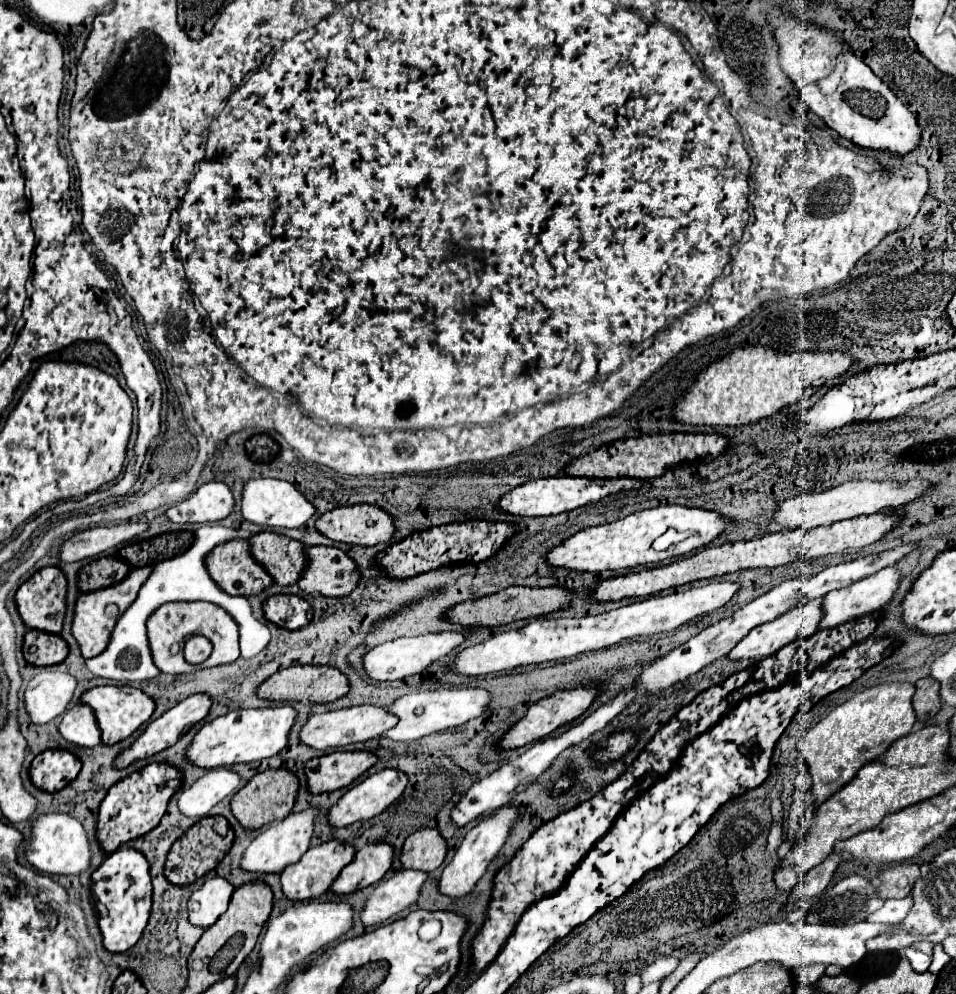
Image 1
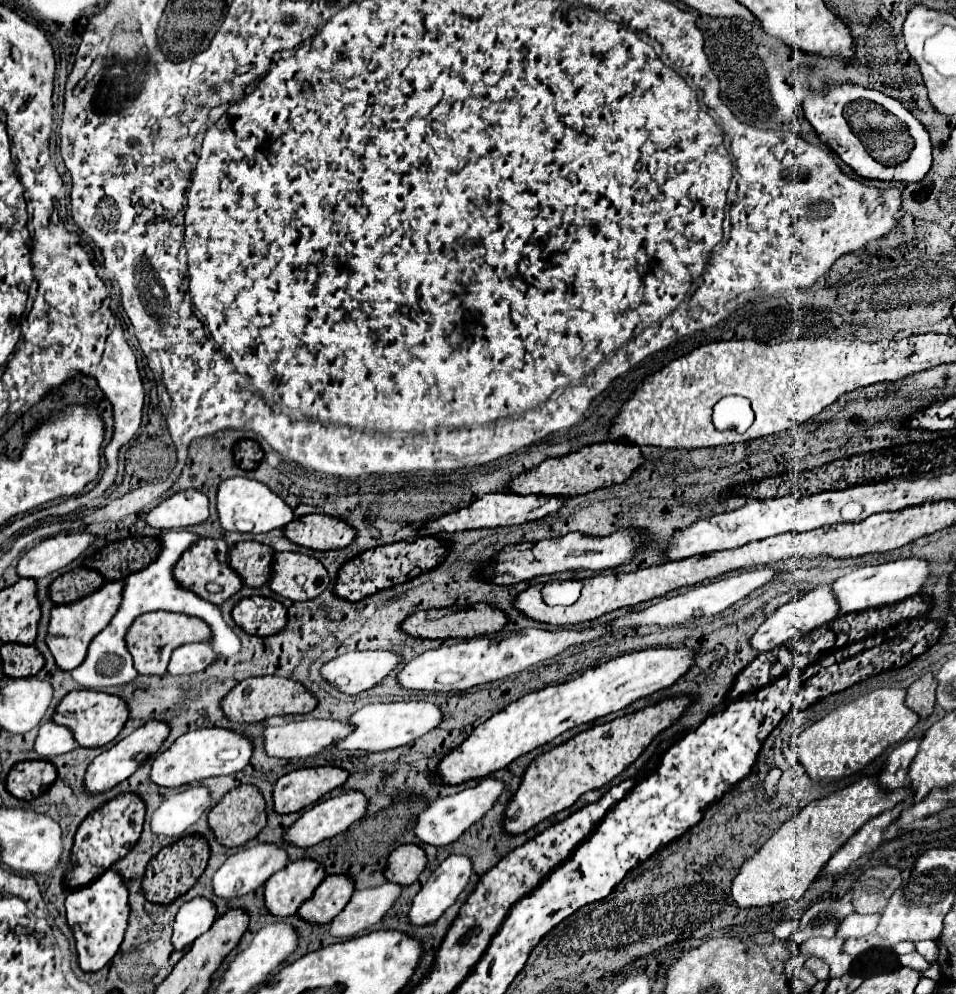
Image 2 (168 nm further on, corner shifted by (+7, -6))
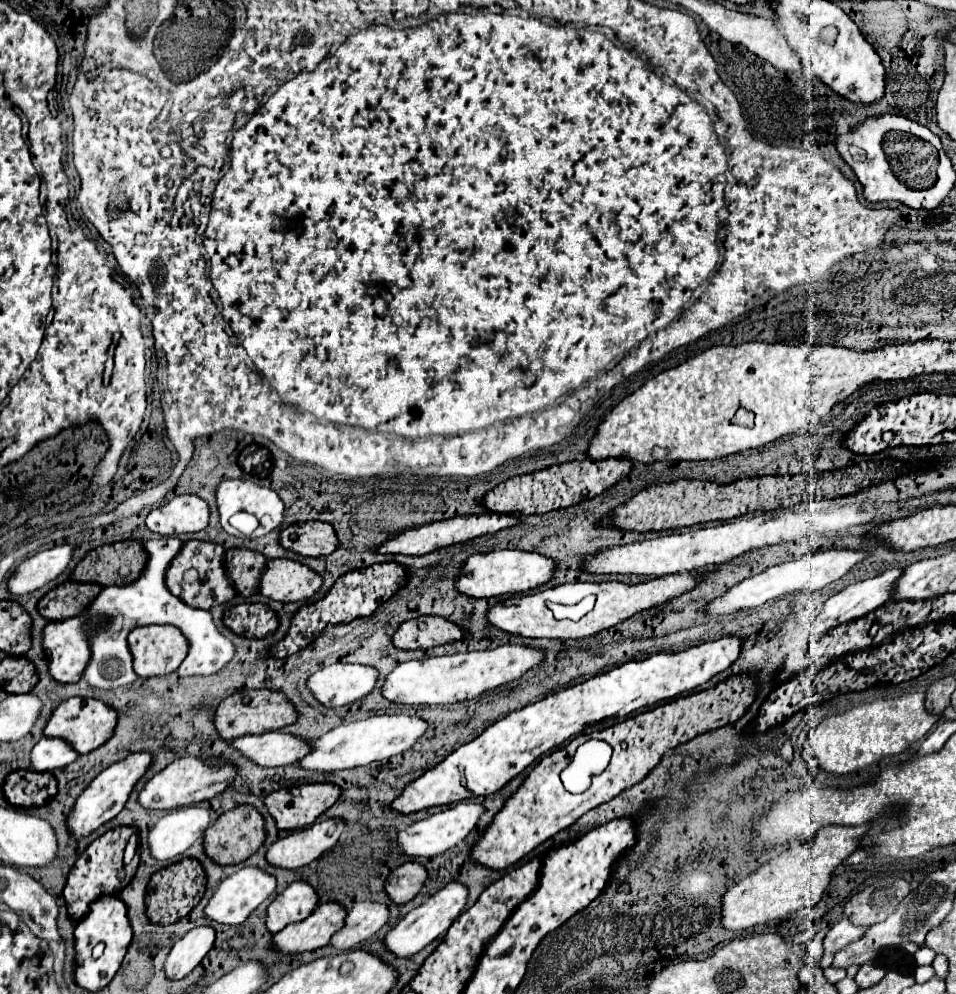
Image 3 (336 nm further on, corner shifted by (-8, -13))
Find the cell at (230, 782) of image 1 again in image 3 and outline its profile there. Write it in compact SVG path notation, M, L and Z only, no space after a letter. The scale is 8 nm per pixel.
M196 804L162 814L158 824L148 832L152 856L158 860L170 860L176 854L184 854L196 840L204 838L208 826L210 812Z

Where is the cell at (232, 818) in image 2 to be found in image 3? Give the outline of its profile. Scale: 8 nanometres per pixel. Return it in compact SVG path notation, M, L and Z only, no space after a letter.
M250 804L236 806L228 812L224 812L204 834L204 850L206 854L220 864L238 864L244 862L248 856L252 856L260 846L266 842L266 828L264 828L264 816Z

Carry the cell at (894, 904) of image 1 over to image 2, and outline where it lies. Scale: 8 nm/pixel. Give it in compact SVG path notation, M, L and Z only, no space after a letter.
M859 913L847 915L841 921L841 927L837 927L837 937L841 937L841 939L863 937L863 935L875 931L873 927L877 927L877 923L879 923L879 915L859 915Z

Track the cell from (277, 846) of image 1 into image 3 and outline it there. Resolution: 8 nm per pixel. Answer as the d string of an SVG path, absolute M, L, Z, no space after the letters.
M244 866L238 872L234 872L232 876L228 876L226 880L220 882L216 894L212 896L212 900L206 906L206 916L214 922L222 922L222 924L242 924L252 910L256 910L268 896L272 896L272 892L276 890L276 878L268 872L264 872L258 866Z

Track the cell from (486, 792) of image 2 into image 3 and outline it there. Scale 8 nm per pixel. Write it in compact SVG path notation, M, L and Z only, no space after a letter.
M458 802L452 808L446 808L438 814L432 814L432 816L424 818L424 820L420 820L420 822L416 822L416 824L412 824L406 830L400 832L398 844L402 846L402 854L406 854L406 856L426 856L426 858L444 854L446 850L458 846L458 842L464 840L476 828L476 822L480 820L482 814L484 814L484 806L474 804L474 802Z

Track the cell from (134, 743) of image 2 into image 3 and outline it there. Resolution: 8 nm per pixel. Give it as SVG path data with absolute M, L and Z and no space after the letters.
M142 750L142 752L134 752L128 754L124 760L108 766L106 770L102 770L92 784L88 784L88 788L78 796L72 812L68 814L68 828L72 830L72 834L76 838L88 836L90 832L94 832L98 826L102 826L104 822L112 820L114 816L118 816L118 812L124 808L124 804L130 798L130 792L134 790L136 782L148 772L148 768L152 766L154 754L150 750Z

